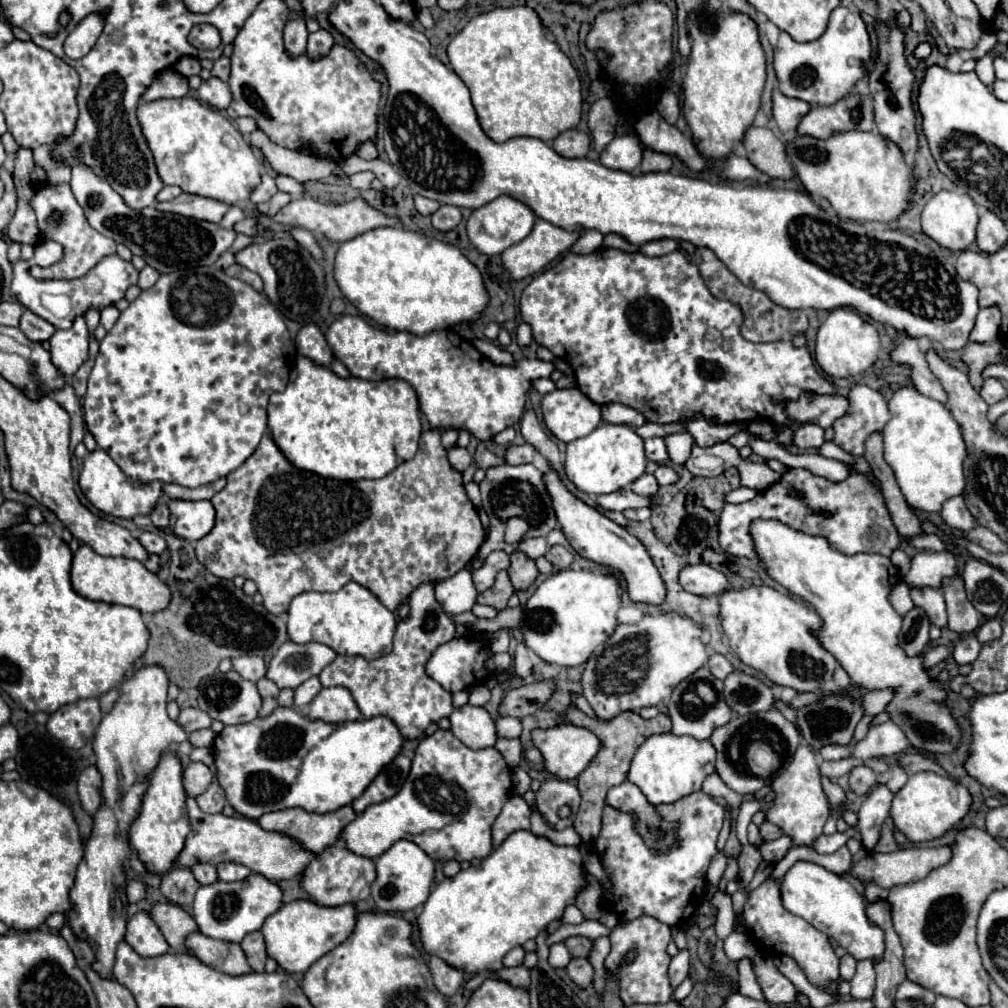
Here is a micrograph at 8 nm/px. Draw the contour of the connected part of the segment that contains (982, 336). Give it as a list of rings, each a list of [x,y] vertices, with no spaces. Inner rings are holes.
[[[996,306],[982,308],[976,316],[976,324],[970,332],[970,342],[992,342],[998,338],[998,326],[1000,326],[1000,310]]]

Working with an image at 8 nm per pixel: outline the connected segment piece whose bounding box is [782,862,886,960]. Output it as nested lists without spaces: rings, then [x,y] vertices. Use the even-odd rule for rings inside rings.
[[[796,862],[782,878],[782,900],[786,910],[834,938],[856,960],[880,960],[884,956],[884,930],[868,920],[864,896],[844,876],[814,862]]]

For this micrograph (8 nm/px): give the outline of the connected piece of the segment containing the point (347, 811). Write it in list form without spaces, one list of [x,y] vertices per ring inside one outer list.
[[[344,806],[340,810],[328,814],[314,814],[302,808],[288,808],[272,814],[264,814],[258,824],[264,830],[274,830],[284,836],[290,836],[300,842],[306,852],[318,854],[326,846],[338,842],[342,828],[356,818],[352,806]]]

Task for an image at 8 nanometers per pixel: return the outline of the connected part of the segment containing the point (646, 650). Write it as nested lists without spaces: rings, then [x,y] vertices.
[[[670,612],[644,616],[638,624],[622,624],[614,630],[602,652],[598,650],[584,668],[582,690],[600,720],[612,720],[626,710],[658,706],[672,690],[708,662],[706,646],[700,642],[702,628],[690,618]]]

